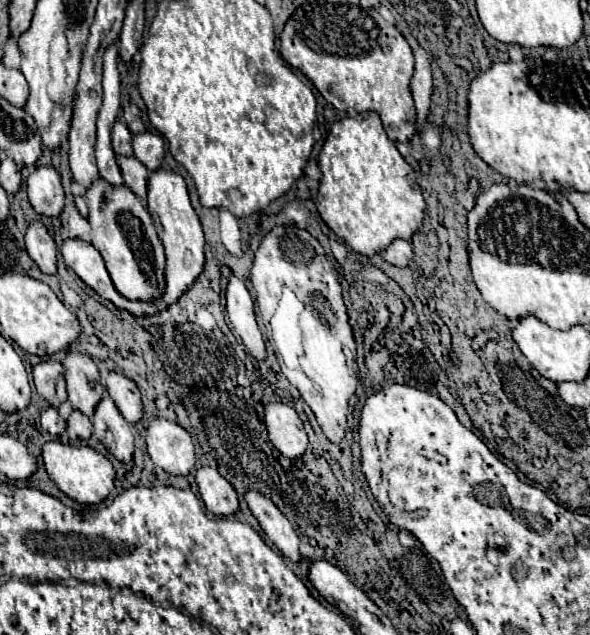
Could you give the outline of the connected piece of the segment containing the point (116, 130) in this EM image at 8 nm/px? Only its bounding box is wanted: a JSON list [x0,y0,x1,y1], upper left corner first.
[112,120,134,156]

